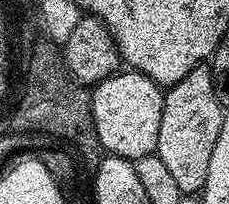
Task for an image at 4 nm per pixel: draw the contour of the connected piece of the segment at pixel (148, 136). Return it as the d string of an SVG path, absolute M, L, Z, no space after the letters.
M127 73L110 75L105 81L94 84L91 94L92 119L96 123L97 137L108 156L136 160L155 154L157 137L161 133L161 109L164 88L147 75Z

